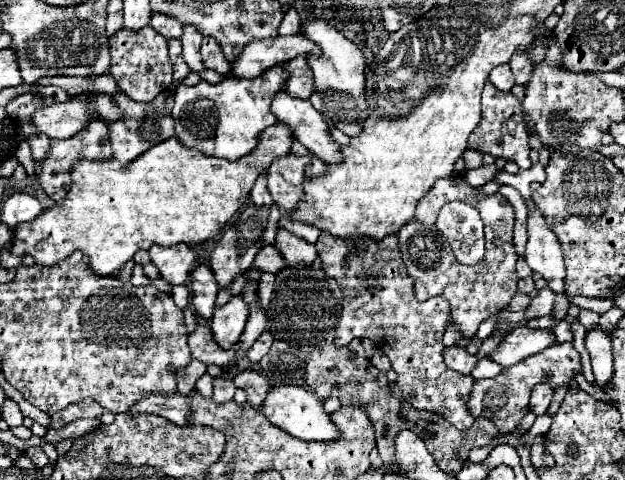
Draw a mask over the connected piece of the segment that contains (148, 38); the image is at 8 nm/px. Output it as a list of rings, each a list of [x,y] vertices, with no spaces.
[[[143,28],[143,32],[123,32],[119,30],[109,40],[111,50],[111,76],[117,80],[119,88],[137,102],[151,102],[155,96],[169,90],[173,80],[173,68],[167,56],[167,40],[159,36],[153,28]]]

